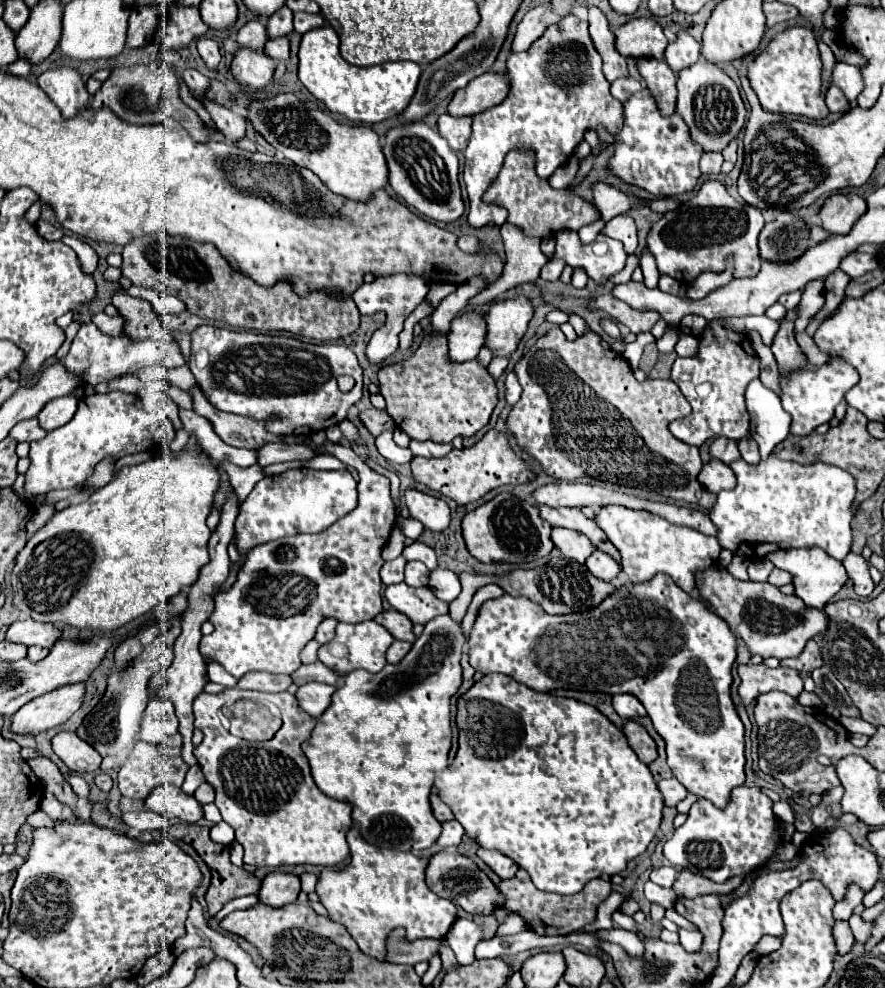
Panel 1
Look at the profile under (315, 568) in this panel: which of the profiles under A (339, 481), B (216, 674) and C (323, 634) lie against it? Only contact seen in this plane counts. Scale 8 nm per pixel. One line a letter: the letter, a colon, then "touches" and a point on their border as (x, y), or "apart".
A: touches (312, 532)
B: touches (223, 667)
C: touches (322, 621)

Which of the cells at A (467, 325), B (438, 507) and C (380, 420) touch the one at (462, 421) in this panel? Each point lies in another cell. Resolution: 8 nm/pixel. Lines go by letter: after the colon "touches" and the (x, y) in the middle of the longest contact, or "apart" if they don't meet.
A: touches (448, 355)
B: apart
C: touches (391, 418)

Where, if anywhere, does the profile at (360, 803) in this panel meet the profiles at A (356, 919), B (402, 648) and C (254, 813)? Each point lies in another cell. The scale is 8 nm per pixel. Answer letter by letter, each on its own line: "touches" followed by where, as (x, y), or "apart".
A: touches (379, 846)
B: touches (404, 655)
C: touches (314, 779)

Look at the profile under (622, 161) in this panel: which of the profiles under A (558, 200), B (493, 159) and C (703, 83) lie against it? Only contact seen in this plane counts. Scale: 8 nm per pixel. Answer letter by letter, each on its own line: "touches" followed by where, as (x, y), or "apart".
A: apart
B: touches (621, 120)
C: touches (689, 131)

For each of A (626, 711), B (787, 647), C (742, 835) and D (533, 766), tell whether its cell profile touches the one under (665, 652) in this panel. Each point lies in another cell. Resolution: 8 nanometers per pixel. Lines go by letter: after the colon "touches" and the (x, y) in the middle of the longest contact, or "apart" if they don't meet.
A: touches (634, 697)
B: touches (717, 614)
C: touches (726, 803)
D: touches (518, 681)

